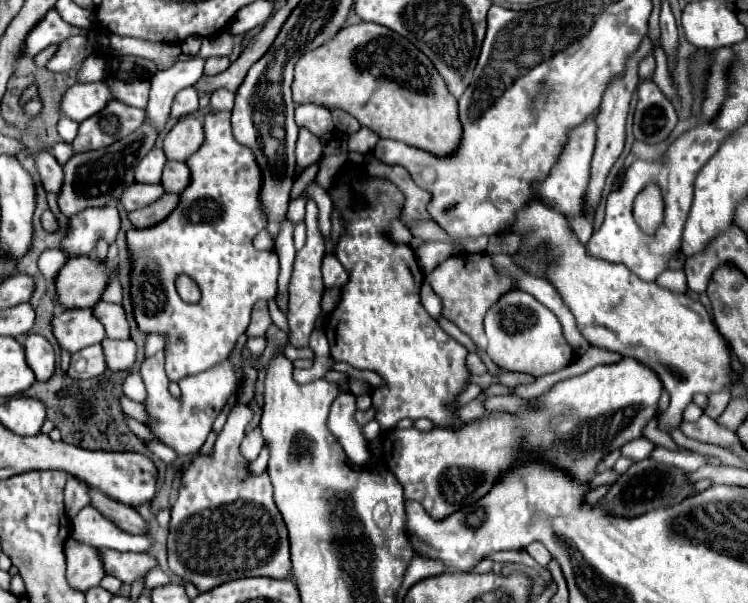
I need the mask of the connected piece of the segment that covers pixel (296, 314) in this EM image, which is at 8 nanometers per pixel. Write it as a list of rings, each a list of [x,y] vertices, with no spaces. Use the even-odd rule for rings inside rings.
[[[312,198],[306,200],[306,244],[304,248],[296,254],[296,262],[294,262],[294,272],[292,272],[292,280],[290,280],[289,305],[287,320],[289,324],[290,334],[288,335],[288,343],[296,348],[306,348],[308,346],[308,338],[310,332],[316,326],[316,320],[322,314],[320,308],[320,300],[322,300],[322,274],[320,274],[320,262],[324,258],[324,240],[318,232],[318,208],[316,202]]]

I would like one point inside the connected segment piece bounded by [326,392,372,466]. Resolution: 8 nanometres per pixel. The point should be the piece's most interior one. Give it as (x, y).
(341, 422)

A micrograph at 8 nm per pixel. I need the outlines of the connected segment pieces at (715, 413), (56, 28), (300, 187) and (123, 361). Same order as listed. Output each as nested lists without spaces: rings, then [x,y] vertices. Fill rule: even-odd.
[[[716,392],[716,394],[710,394],[708,396],[708,406],[704,408],[704,412],[708,412],[712,418],[718,418],[724,408],[728,406],[730,402],[730,392]]]
[[[50,8],[44,14],[44,18],[24,36],[20,58],[34,58],[40,50],[44,50],[46,46],[50,46],[54,42],[62,42],[72,36],[88,36],[88,34],[90,34],[90,30],[64,22],[62,16],[58,14],[58,10]]]
[[[317,163],[305,169],[305,171],[294,182],[291,191],[291,199],[297,198],[303,193],[304,189],[311,182],[311,180],[315,179],[317,172]]]
[[[102,340],[102,350],[106,358],[106,366],[112,372],[130,370],[136,360],[136,344],[132,340]]]

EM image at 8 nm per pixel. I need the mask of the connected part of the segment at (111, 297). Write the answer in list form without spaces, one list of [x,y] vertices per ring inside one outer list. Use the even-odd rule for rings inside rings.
[[[112,278],[108,284],[106,284],[106,288],[104,288],[104,292],[102,292],[102,300],[108,300],[108,302],[122,302],[122,286],[120,286],[120,282],[116,280],[116,278]]]

